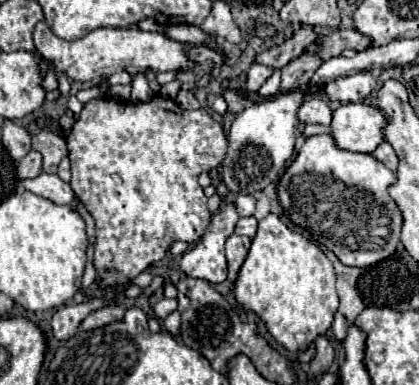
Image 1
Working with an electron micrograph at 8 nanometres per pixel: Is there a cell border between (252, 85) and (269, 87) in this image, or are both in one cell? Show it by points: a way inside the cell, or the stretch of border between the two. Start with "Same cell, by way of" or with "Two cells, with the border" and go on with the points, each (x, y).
Two cells, with the border (258, 93), (258, 90), (262, 87), (262, 84), (264, 84), (264, 82), (266, 82), (266, 80), (276, 70)

